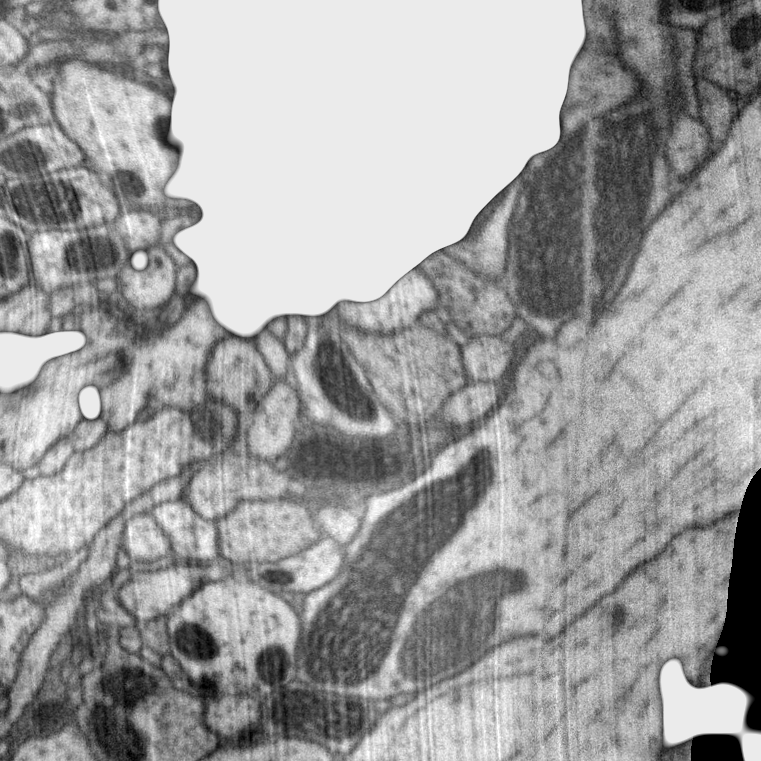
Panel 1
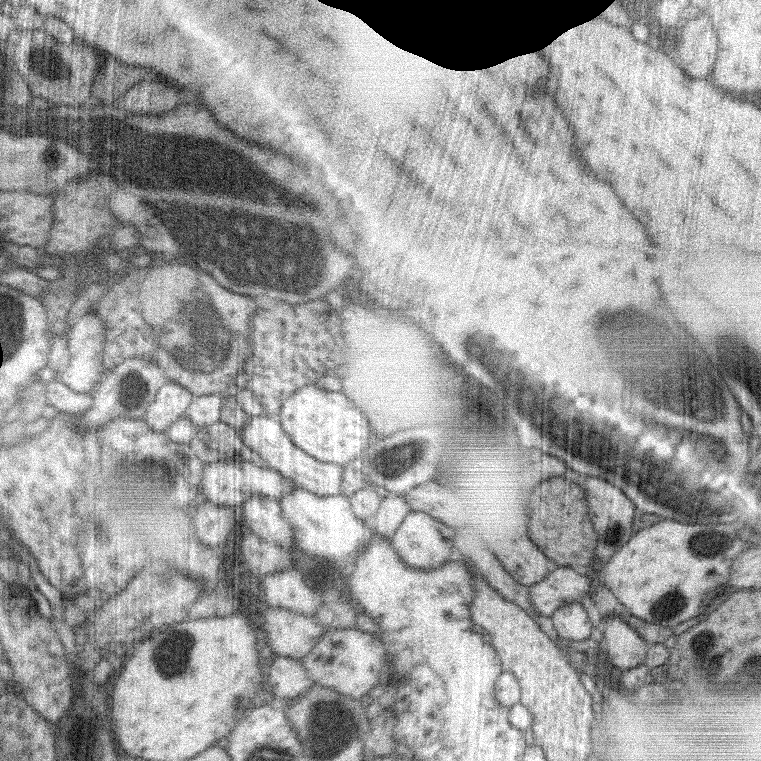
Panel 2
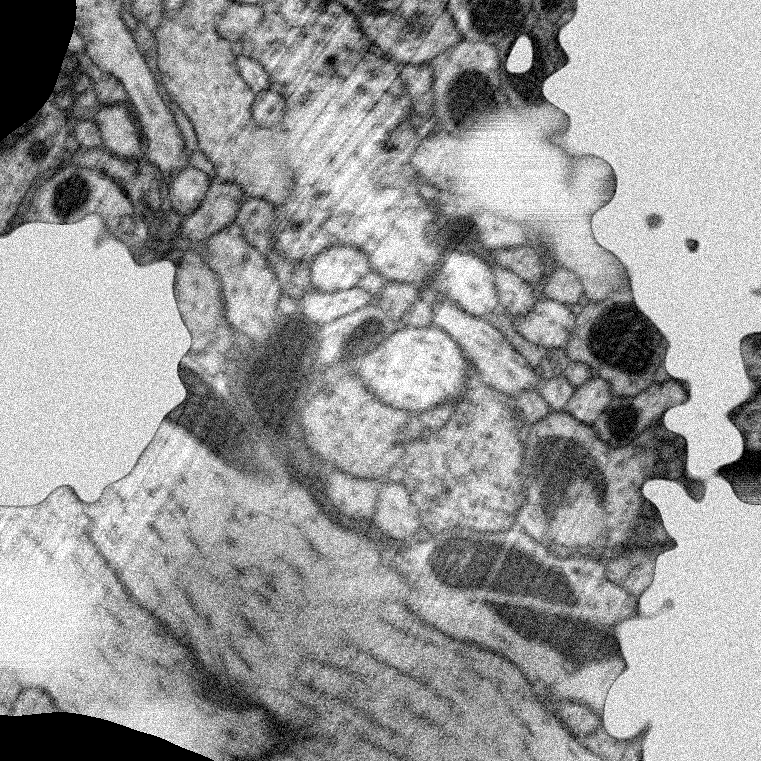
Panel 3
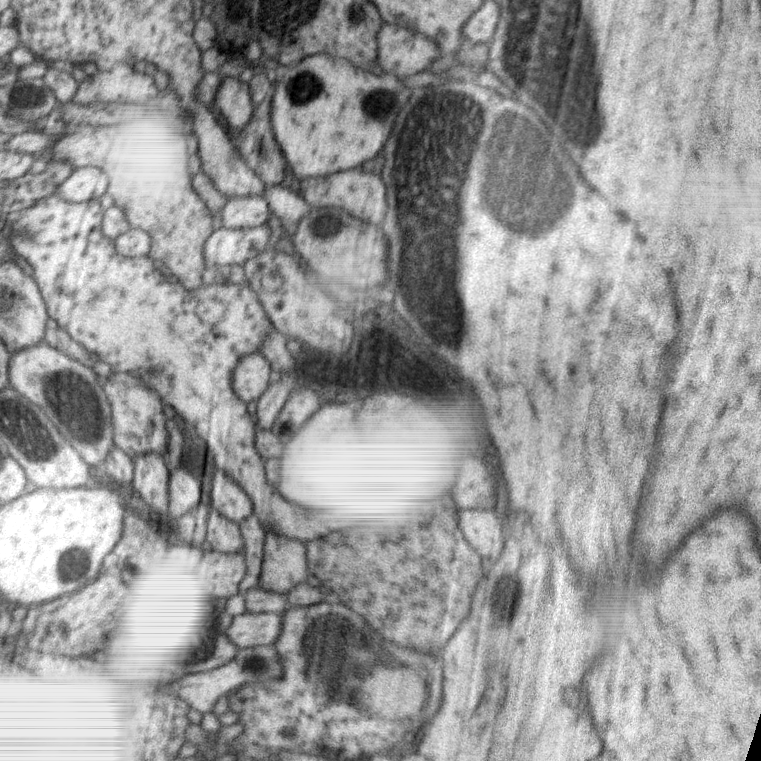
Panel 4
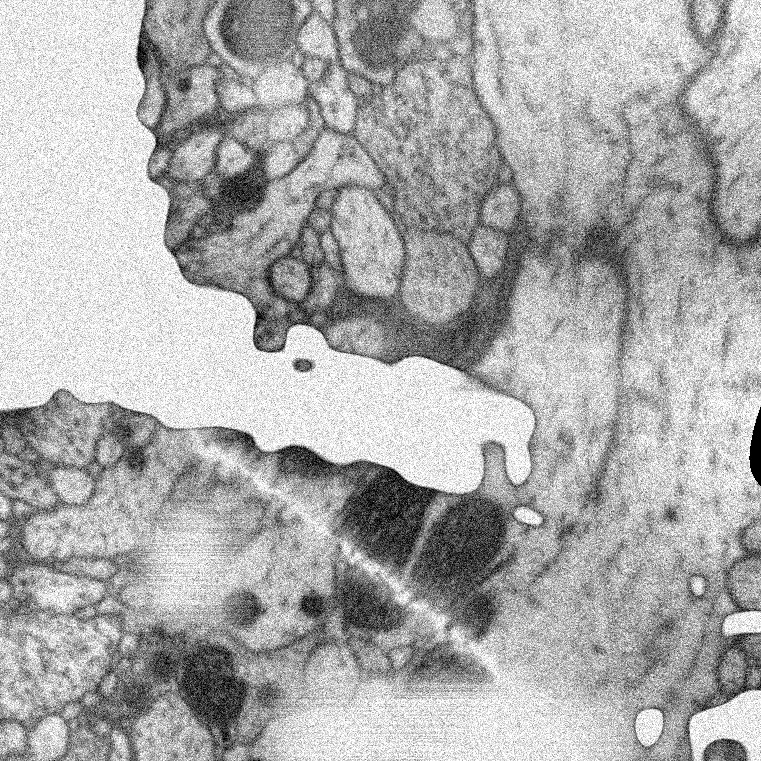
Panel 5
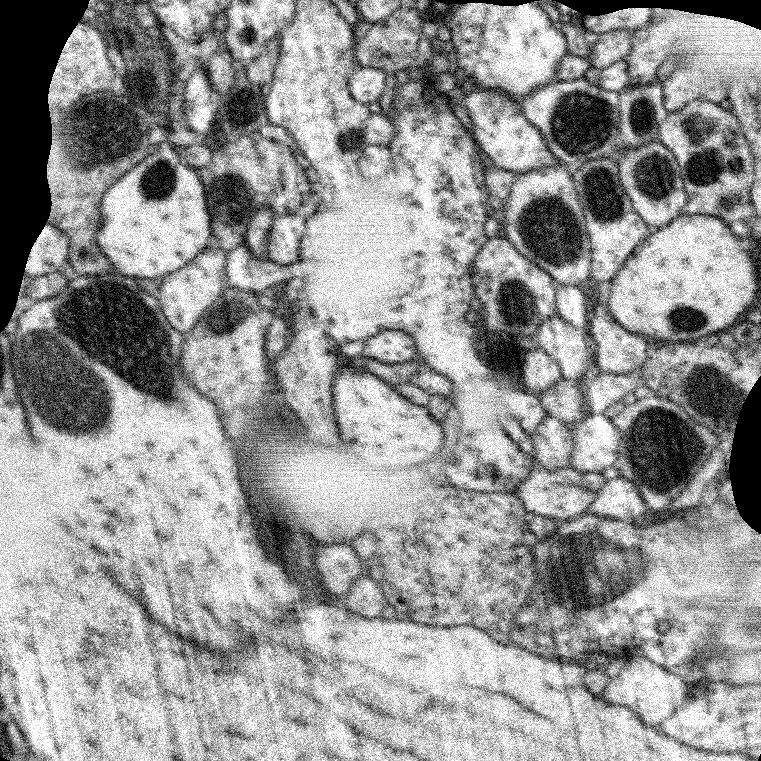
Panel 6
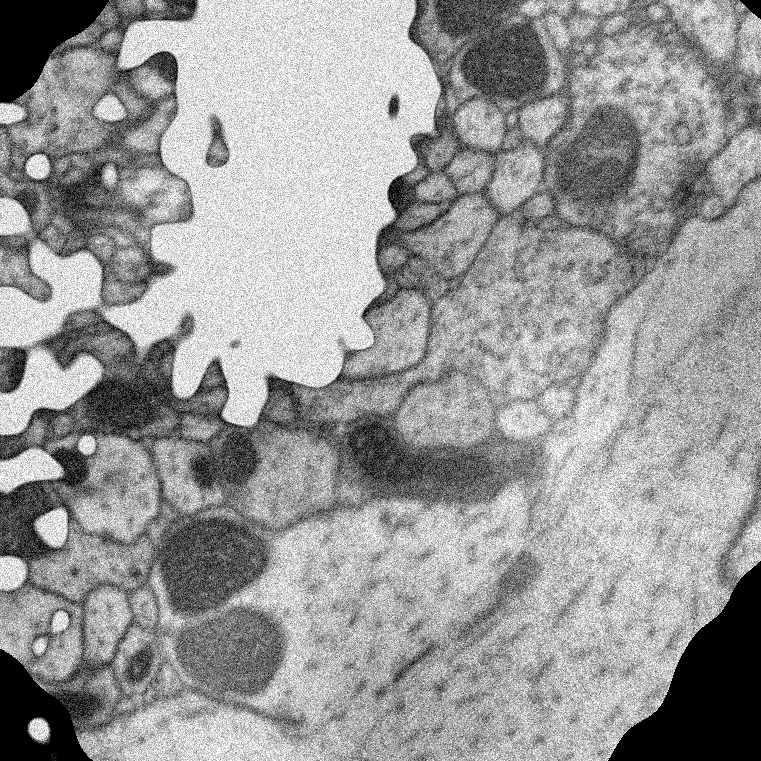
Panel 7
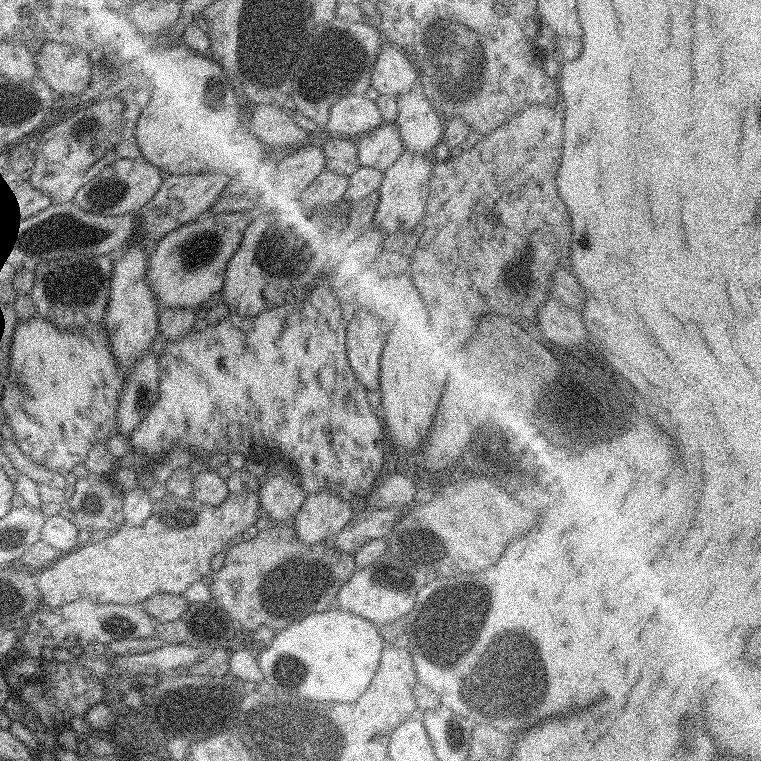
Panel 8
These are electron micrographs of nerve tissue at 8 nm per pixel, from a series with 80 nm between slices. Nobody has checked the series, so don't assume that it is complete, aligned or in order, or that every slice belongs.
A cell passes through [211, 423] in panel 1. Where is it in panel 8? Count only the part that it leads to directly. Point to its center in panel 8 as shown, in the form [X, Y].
[124, 570]

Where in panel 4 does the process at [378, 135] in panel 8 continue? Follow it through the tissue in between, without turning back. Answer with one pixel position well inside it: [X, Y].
[223, 534]

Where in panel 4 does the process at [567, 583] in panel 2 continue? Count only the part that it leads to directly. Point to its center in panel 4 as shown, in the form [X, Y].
[226, 247]

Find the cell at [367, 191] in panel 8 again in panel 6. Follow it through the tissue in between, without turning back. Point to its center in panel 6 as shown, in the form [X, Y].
[525, 408]

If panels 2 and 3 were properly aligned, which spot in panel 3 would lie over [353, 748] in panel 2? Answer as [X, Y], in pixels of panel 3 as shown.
[455, 78]

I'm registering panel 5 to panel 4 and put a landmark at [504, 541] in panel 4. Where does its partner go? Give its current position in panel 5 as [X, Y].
[517, 207]

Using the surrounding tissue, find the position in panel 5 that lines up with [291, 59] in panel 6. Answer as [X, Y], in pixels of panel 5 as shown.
[85, 550]

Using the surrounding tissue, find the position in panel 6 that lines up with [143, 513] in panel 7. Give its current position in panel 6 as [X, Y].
[139, 254]

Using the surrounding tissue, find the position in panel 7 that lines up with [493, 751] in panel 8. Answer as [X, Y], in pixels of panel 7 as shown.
[164, 698]

